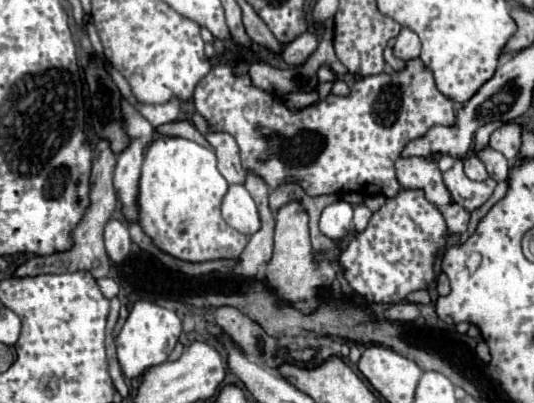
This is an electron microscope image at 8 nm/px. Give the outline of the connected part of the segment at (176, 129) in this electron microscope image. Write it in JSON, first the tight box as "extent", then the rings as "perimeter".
{"extent":[155,121,209,147],"perimeter":[[[171,121],[171,123],[155,127],[155,133],[157,135],[167,135],[167,137],[185,137],[185,139],[197,141],[203,147],[209,147],[207,139],[197,131],[197,127],[191,121]]]}

